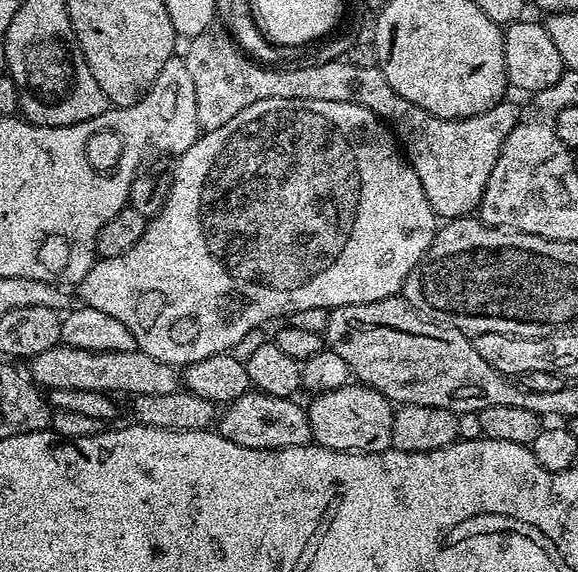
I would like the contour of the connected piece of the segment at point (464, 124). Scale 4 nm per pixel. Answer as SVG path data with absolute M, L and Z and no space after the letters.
M211 27L199 35L188 38L183 54L185 70L191 75L195 83L195 107L197 108L197 124L202 130L208 131L215 127L223 127L223 123L235 119L243 107L251 107L251 103L259 103L259 99L323 99L335 103L355 103L359 107L367 107L382 121L391 126L405 160L408 161L419 183L423 183L423 195L427 195L427 203L431 203L433 212L441 219L468 217L478 208L484 188L499 159L501 148L523 113L517 110L512 99L506 99L483 111L474 117L460 117L459 119L443 119L423 111L415 103L403 99L387 83L387 79L377 67L355 67L347 59L340 59L323 63L321 66L302 67L299 70L287 70L282 67L270 67L265 63L258 63L248 56L244 49L233 40L228 32L216 33Z

